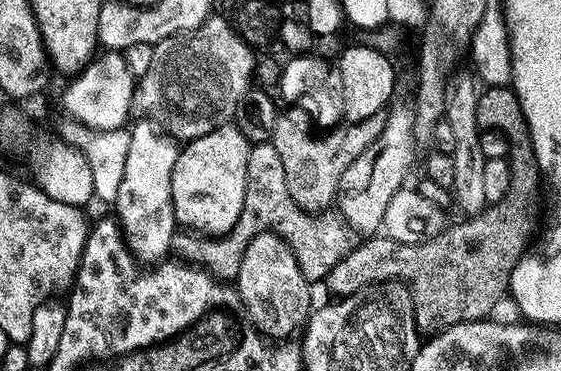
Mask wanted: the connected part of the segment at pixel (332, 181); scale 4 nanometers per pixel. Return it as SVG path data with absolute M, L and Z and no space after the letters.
M287 113L280 114L277 125L271 134L271 144L281 157L281 165L285 165L285 181L299 183L299 195L305 196L305 210L318 213L328 210L336 202L339 193L341 173L381 137L384 116L382 114L369 117L356 123L340 122L326 133L310 135L295 119L290 119Z

